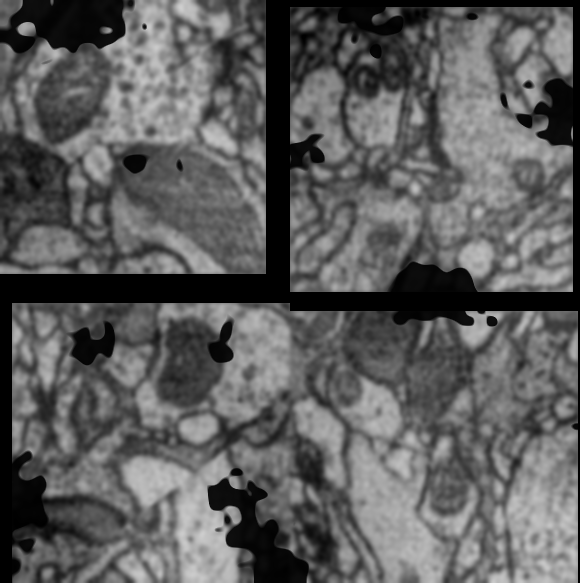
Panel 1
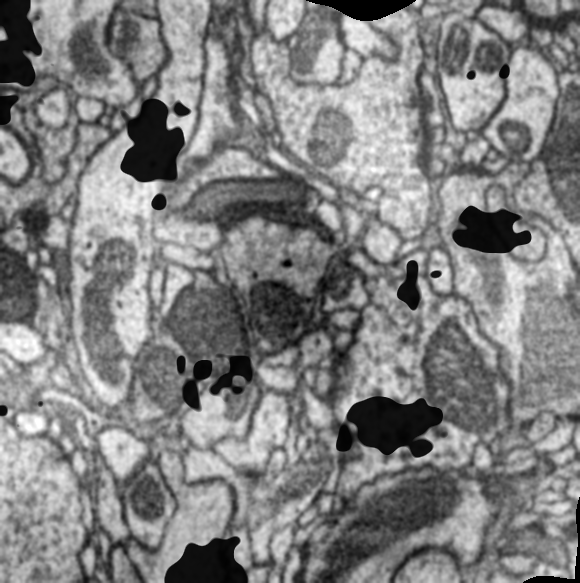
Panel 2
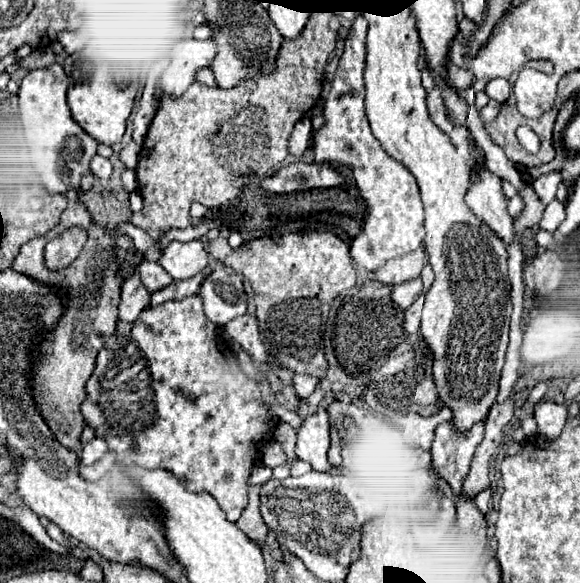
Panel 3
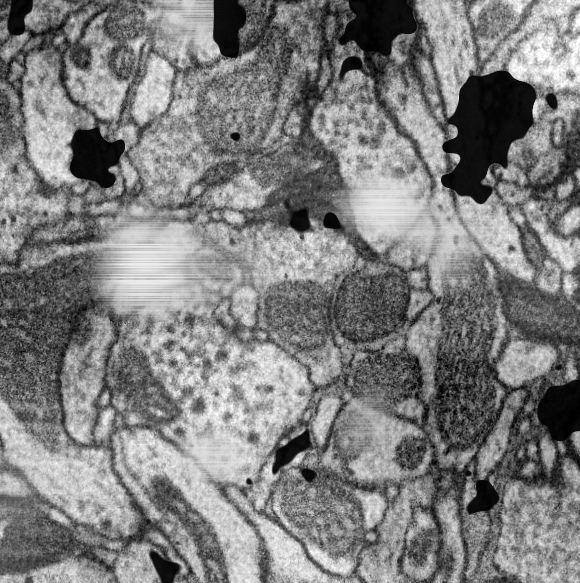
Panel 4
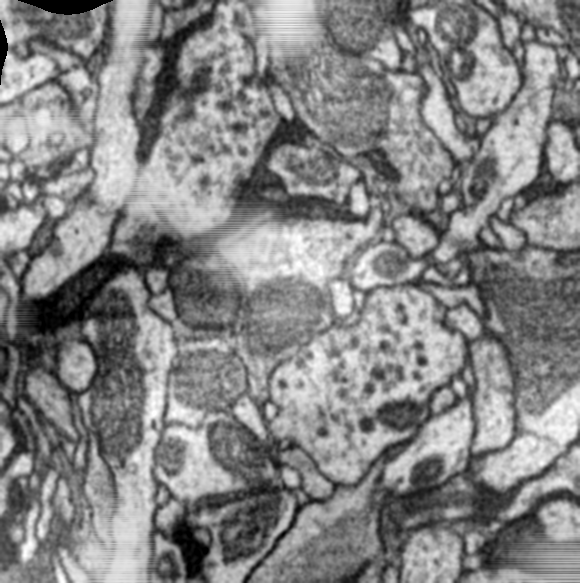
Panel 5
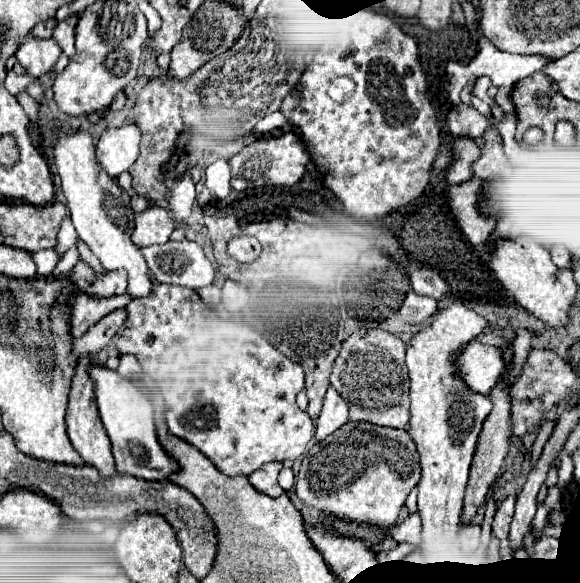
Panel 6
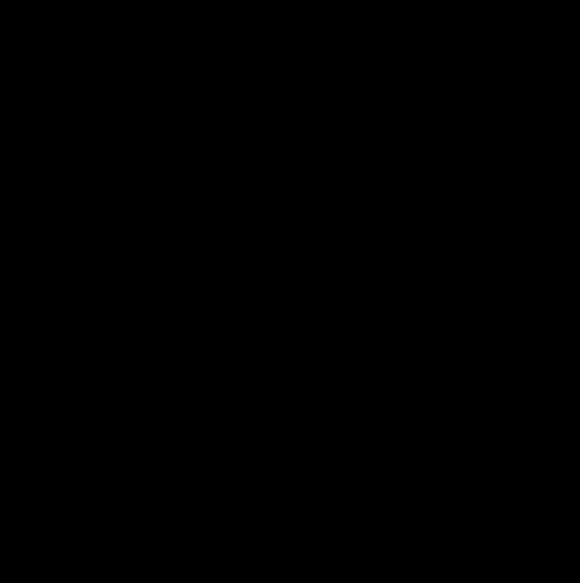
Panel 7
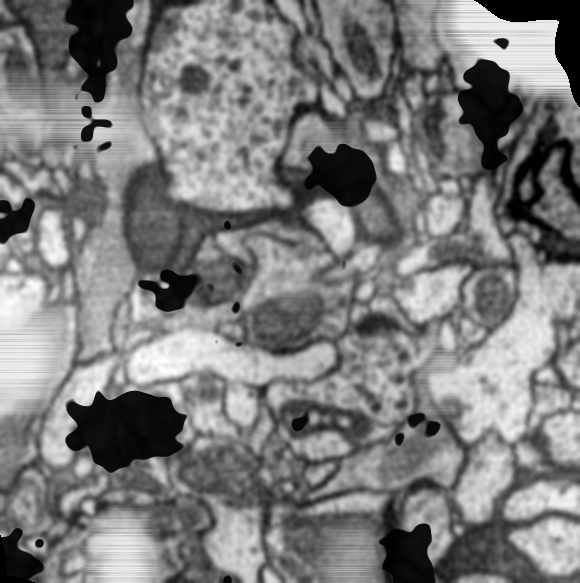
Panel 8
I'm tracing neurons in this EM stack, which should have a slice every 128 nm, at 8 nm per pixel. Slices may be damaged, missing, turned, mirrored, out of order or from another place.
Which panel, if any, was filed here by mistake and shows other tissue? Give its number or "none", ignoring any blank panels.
none

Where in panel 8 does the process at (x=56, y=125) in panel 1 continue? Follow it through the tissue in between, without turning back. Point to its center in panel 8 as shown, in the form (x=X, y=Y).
(x=373, y=384)

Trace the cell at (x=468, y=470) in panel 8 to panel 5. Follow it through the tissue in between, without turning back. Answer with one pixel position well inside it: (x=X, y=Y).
(x=493, y=399)

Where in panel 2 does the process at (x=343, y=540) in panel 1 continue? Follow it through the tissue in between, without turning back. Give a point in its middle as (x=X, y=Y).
(x=277, y=461)

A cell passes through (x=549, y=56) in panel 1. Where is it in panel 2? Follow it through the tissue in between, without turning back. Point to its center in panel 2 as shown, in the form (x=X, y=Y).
(x=285, y=12)

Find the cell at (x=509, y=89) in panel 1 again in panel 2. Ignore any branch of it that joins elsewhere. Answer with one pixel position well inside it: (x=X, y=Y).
(x=350, y=63)

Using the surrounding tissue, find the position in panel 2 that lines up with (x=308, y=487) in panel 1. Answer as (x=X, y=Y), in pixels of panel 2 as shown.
(x=283, y=481)

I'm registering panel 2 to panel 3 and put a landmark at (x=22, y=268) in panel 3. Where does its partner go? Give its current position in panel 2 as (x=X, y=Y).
(x=554, y=253)

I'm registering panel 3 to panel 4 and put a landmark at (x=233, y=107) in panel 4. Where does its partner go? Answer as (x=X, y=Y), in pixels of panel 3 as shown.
(x=230, y=122)

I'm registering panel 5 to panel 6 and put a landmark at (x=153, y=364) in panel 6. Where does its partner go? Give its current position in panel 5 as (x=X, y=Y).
(x=426, y=364)

